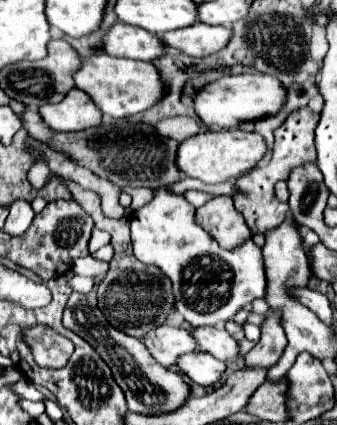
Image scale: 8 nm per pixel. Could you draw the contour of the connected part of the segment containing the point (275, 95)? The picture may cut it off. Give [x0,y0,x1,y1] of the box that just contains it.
[194,73,286,127]

